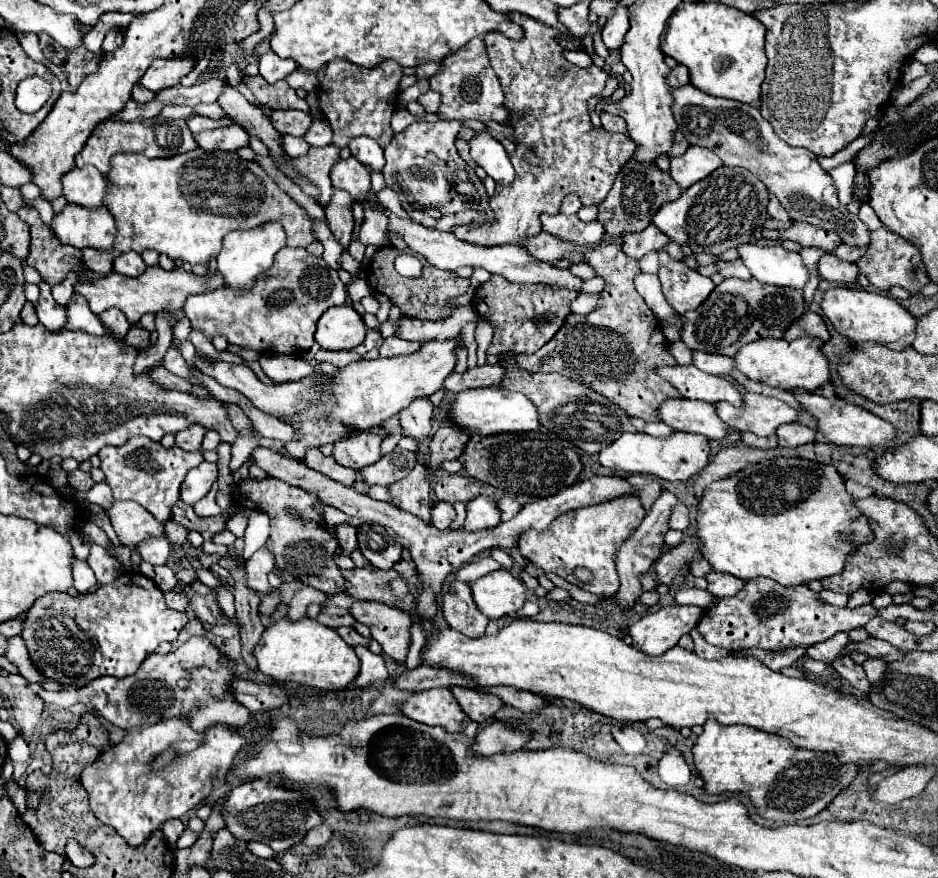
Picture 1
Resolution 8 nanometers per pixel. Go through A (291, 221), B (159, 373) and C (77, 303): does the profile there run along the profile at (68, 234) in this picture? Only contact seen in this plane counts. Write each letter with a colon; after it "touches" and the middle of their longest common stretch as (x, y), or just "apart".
A: touches (114, 224)
B: apart
C: apart

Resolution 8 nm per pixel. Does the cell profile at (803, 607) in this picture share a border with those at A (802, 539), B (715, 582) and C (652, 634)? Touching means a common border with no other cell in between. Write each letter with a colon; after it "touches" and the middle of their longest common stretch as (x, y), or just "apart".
A: touches (775, 581)
B: touches (734, 594)
C: touches (700, 618)

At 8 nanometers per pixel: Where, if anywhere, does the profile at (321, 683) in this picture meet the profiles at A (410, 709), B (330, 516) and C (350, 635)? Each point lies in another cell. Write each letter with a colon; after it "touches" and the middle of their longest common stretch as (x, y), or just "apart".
A: apart
B: apart
C: touches (343, 639)

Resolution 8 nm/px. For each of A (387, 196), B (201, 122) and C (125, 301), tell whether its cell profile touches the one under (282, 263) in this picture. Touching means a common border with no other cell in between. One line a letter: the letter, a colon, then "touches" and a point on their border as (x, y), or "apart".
A: apart
B: apart
C: touches (201, 292)

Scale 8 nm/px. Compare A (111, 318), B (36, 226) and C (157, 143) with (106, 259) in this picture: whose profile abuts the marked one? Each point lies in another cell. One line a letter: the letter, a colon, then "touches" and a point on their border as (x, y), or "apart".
A: apart
B: touches (82, 259)
C: apart

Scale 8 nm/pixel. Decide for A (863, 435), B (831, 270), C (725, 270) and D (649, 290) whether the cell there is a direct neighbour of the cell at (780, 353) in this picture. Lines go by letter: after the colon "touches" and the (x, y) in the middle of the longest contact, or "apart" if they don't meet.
A: touches (804, 388)
B: apart
C: apart
D: apart

